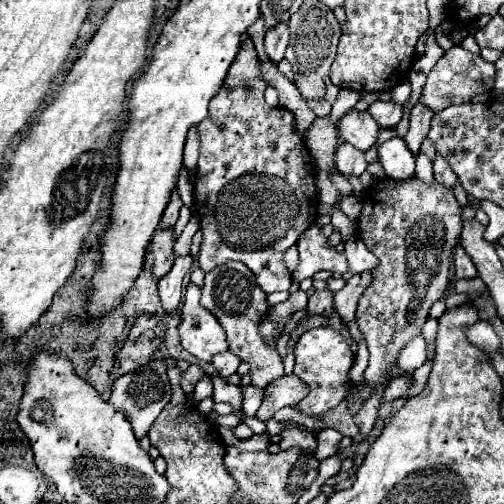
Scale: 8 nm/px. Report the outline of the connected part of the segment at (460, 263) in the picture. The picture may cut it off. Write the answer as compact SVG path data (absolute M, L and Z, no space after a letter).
M460 245L454 249L454 273L456 273L456 279L476 277L476 267Z

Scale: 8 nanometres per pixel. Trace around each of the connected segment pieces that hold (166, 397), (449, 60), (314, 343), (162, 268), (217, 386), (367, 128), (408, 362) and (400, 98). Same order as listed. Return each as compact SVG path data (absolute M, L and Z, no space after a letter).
M156 359L156 361L150 361L148 365L140 367L138 371L126 373L120 379L116 379L108 401L114 403L114 407L128 417L128 421L132 423L134 435L138 439L142 439L148 433L150 425L160 415L160 411L164 409L164 405L170 401L170 397L172 397L172 391L170 391L168 375L166 375L166 363L162 359Z
M454 45L452 49L448 49L438 59L438 63L428 73L428 79L426 79L426 85L424 85L426 107L430 107L432 111L442 111L442 109L446 109L450 105L466 103L474 95L490 93L494 89L494 75L496 75L494 63L488 63L480 55L474 55L474 53L466 51L466 49L462 49L460 45Z
M318 327L318 329L308 329L306 333L302 333L302 337L298 339L296 347L296 367L294 373L304 379L304 383L310 387L310 393L296 405L296 409L304 415L318 415L318 413L326 413L332 407L336 407L340 401L344 401L346 397L346 381L348 381L348 371L354 363L354 355L348 347L348 343L344 341L344 337L328 327Z
M160 229L152 237L152 265L154 265L154 275L160 279L164 277L172 263L174 263L174 229Z
M212 375L210 379L214 383L214 395L212 395L212 399L214 401L230 403L234 407L234 413L240 413L242 411L242 391L240 391L240 387L228 383L220 375Z
M350 109L338 121L338 135L360 151L368 151L376 143L378 129L380 127L376 125L374 117L368 111L362 113L362 111Z
M418 335L412 339L410 345L406 345L402 351L400 351L400 357L398 357L398 369L400 371L406 371L406 373L412 373L416 371L420 365L424 365L426 361L426 343L424 343L424 337Z
M402 81L400 85L392 87L392 99L396 103L406 103L410 97L410 81Z

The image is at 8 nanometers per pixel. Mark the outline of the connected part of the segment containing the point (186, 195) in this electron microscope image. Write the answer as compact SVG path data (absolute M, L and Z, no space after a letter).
M182 166L180 170L177 189L183 205L191 208L194 205L194 186L192 183L190 183L186 168L184 166Z

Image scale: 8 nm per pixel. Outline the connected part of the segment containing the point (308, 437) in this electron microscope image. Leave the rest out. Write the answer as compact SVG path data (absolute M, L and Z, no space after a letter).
M286 423L282 433L280 433L280 441L278 441L280 449L290 449L290 447L304 447L304 449L316 449L316 437L308 431L308 429L300 429L294 423Z

